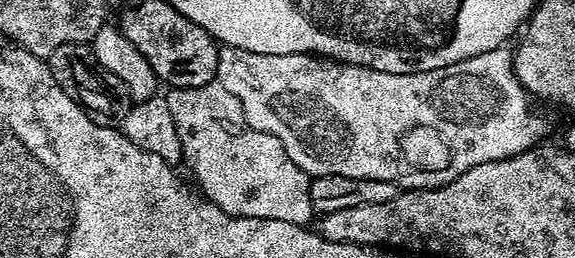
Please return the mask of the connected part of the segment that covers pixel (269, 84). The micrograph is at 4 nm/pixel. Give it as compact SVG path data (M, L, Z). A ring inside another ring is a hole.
M224 47L216 80L242 103L250 127L274 135L286 147L286 155L312 177L346 175L350 179L382 179L404 191L437 189L470 167L535 150L547 135L548 121L528 106L530 95L516 77L513 56L511 48L501 47L434 71L383 73L311 53L258 55Z

